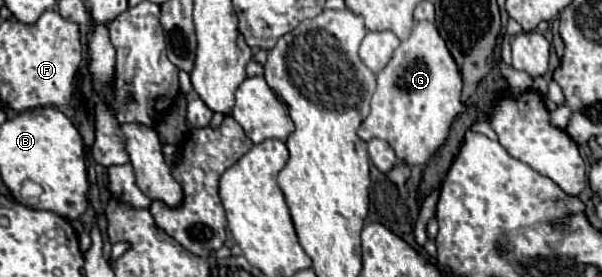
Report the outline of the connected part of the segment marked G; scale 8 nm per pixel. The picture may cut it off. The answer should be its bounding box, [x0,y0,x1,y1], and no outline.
[358,22,468,166]

